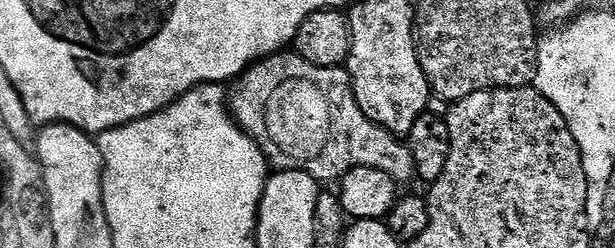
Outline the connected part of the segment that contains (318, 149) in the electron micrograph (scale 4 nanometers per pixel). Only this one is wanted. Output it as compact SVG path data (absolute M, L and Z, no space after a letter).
M278 52L261 59L236 79L237 91L230 93L227 105L233 121L254 139L274 171L302 170L322 184L336 183L351 168L379 168L398 184L414 177L413 157L398 135L375 124L359 108L353 95L348 69L340 66L319 68L307 64L295 52Z

